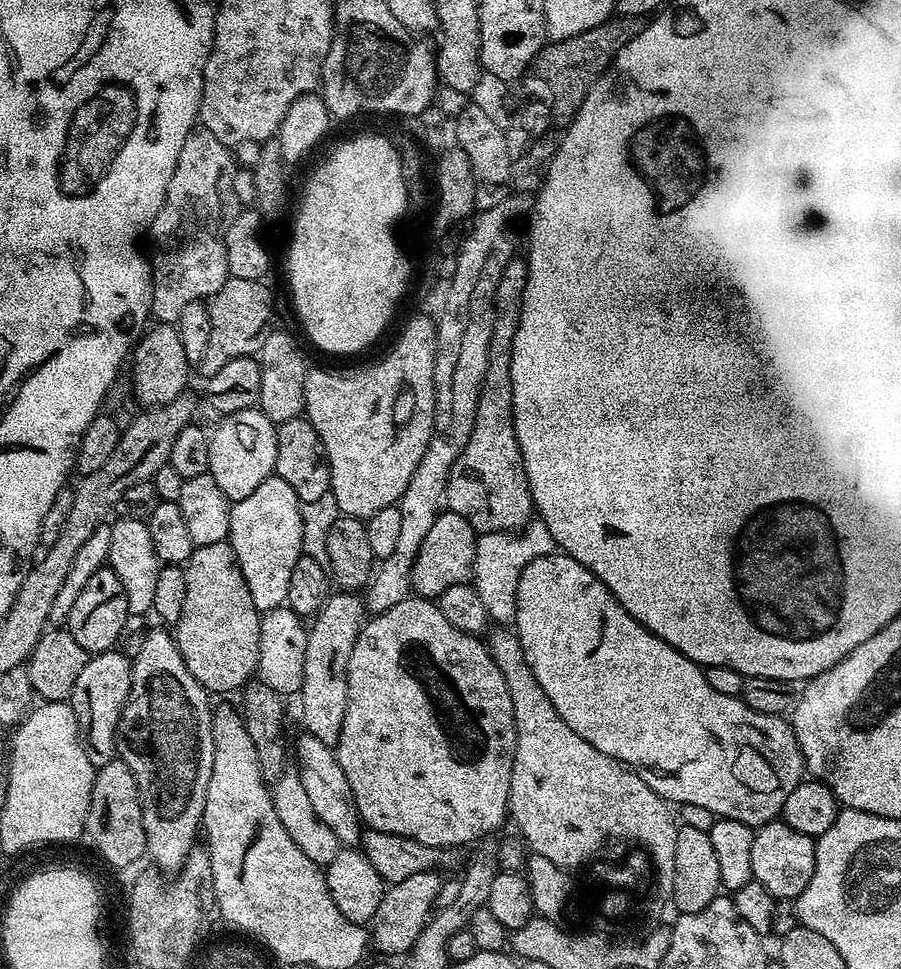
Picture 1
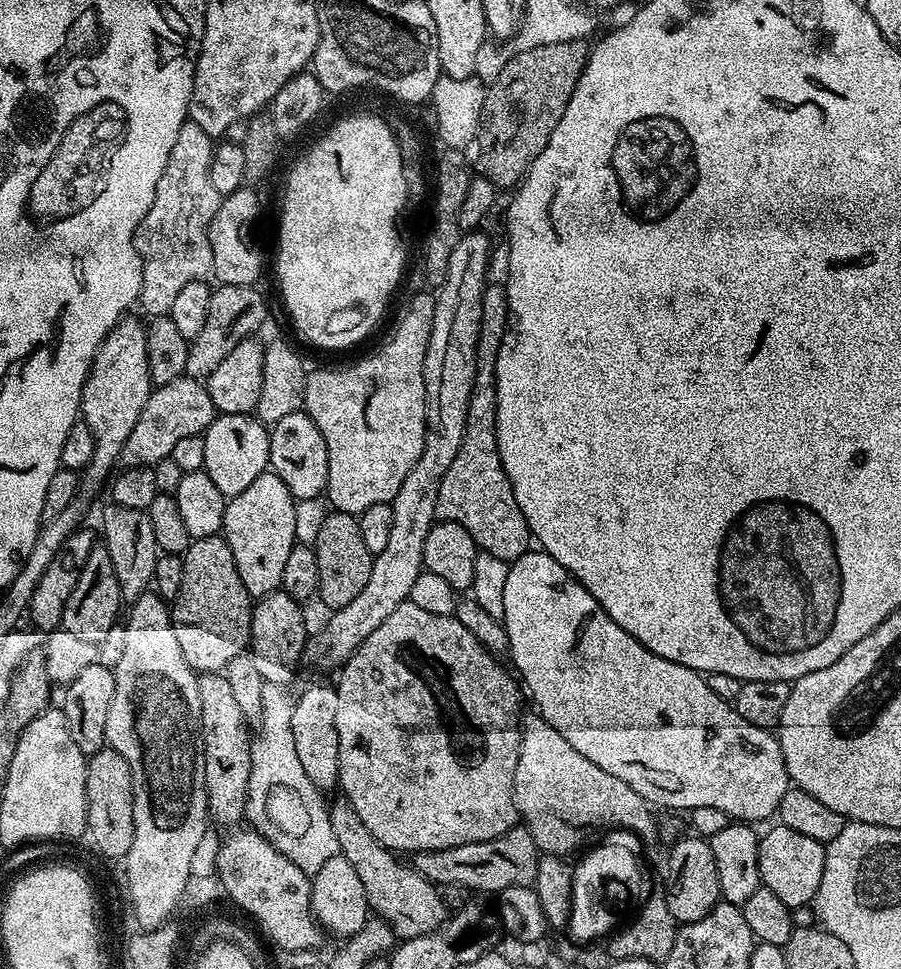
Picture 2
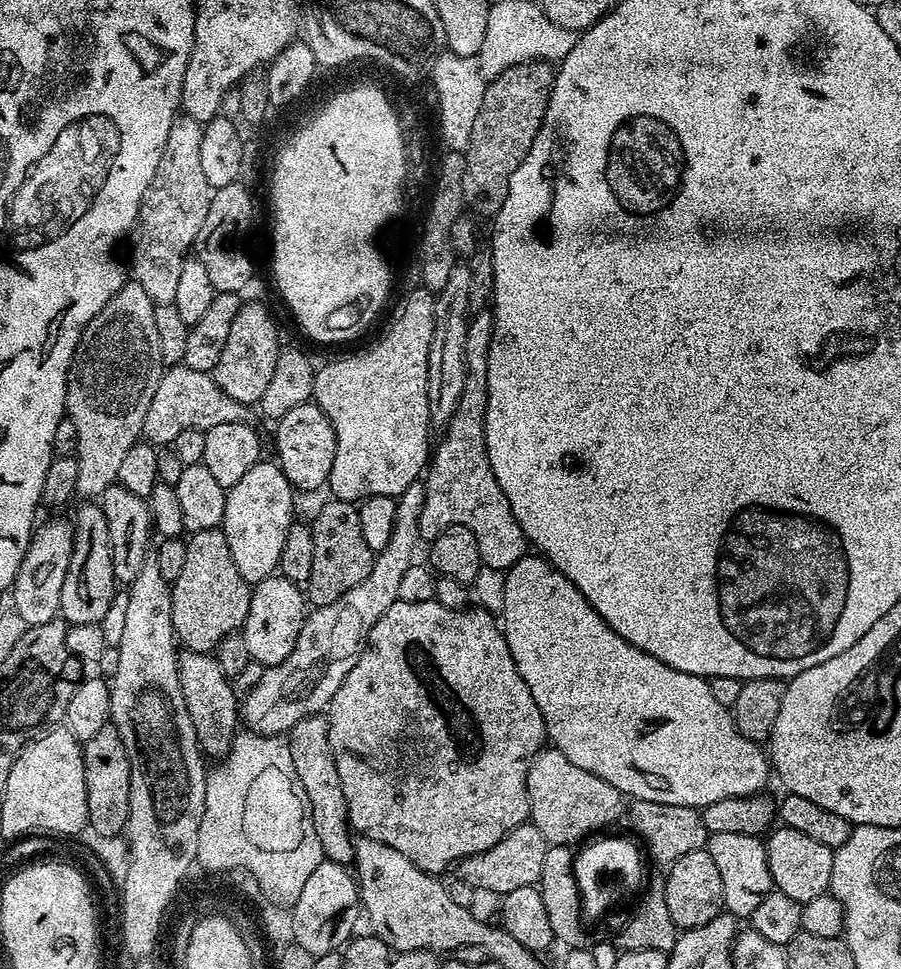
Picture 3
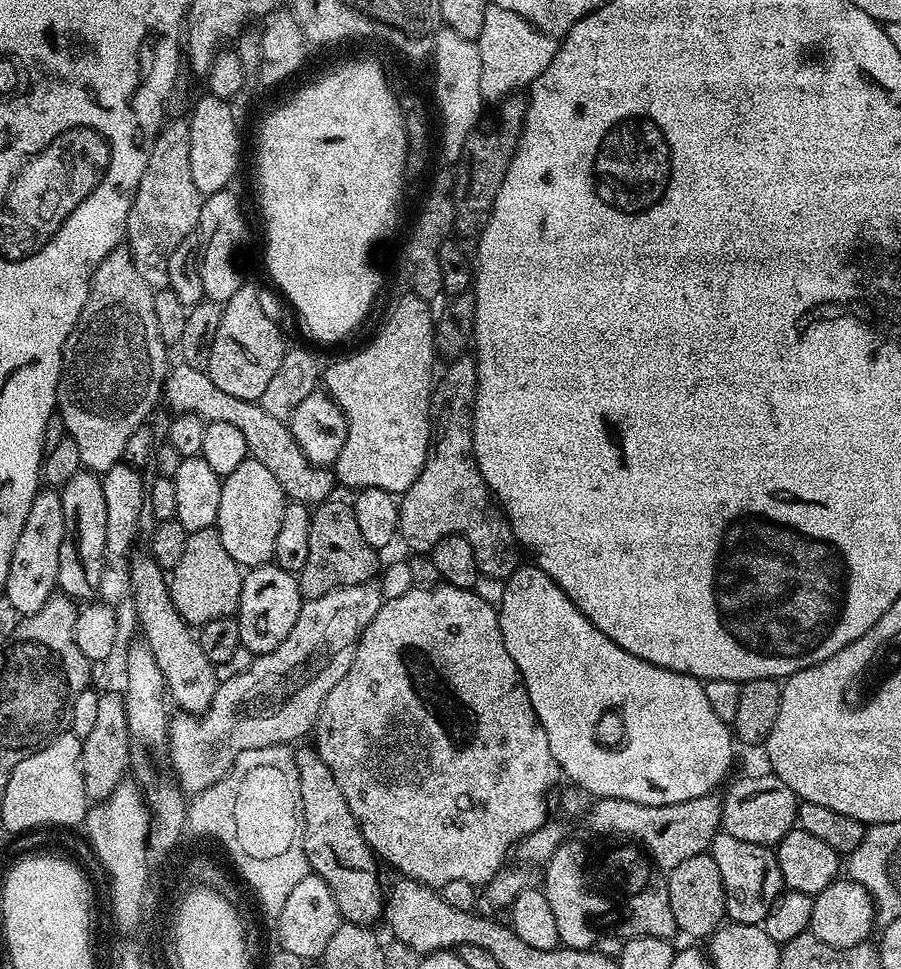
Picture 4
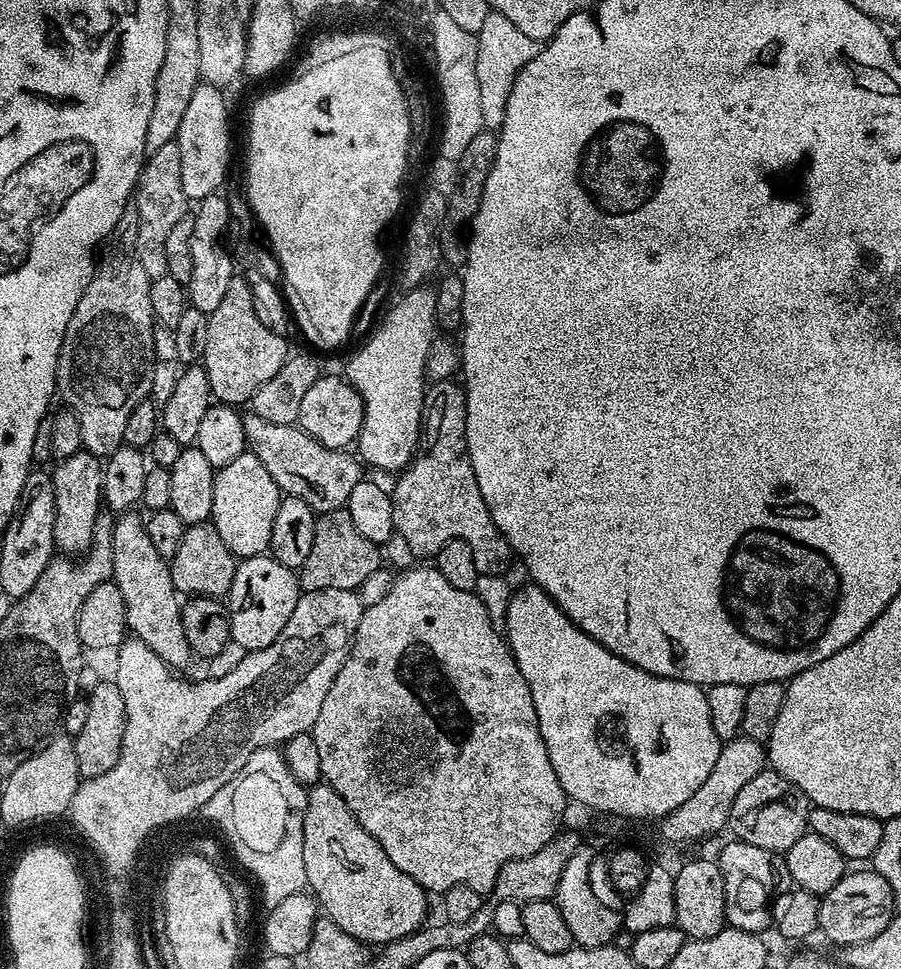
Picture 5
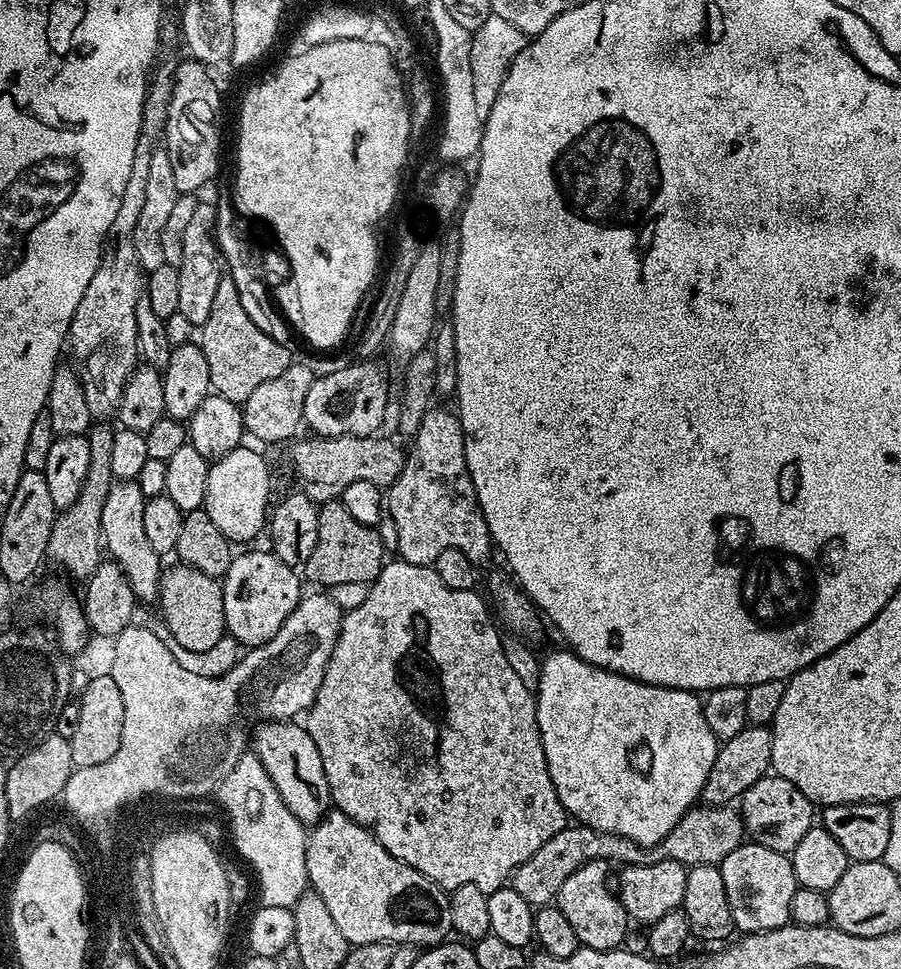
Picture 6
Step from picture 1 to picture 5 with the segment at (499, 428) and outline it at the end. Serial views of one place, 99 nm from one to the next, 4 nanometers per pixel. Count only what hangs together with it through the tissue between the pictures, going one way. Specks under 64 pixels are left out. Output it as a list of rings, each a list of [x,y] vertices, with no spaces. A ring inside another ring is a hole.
[[[455,379],[429,383],[424,389],[424,423],[420,430],[420,442],[412,463],[395,477],[396,485],[390,491],[394,502],[394,522],[398,534],[406,538],[410,550],[418,558],[435,557],[442,546],[451,540],[461,540],[474,550],[474,562],[481,576],[504,576],[507,568],[514,564],[514,553],[506,542],[502,530],[494,526],[490,510],[486,510],[486,498],[478,490],[478,478],[474,478],[474,466],[470,462],[468,443],[466,442],[466,394]]]

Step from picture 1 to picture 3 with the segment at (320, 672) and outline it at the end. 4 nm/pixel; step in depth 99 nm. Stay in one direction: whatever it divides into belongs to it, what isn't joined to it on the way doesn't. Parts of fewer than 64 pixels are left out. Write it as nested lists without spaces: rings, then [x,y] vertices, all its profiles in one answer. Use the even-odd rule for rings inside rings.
[[[320,714],[302,718],[302,722],[292,727],[287,741],[294,770],[298,770],[298,782],[302,782],[302,790],[306,790],[306,802],[310,802],[314,830],[318,830],[318,842],[322,842],[325,857],[345,866],[351,865],[354,833],[348,823],[346,794],[342,794],[338,766],[334,766],[334,754],[330,750],[327,719]]]

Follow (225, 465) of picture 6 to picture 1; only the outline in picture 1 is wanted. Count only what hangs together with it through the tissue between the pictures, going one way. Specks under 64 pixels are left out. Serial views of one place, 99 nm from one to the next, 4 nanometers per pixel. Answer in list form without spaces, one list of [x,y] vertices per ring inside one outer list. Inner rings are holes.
[[[275,474],[268,476],[246,498],[232,504],[227,541],[238,558],[250,598],[254,598],[254,606],[262,614],[285,607],[288,599],[290,574],[302,554],[300,543],[304,540],[304,516],[300,511],[302,505],[298,494],[294,494],[294,486],[282,482]]]

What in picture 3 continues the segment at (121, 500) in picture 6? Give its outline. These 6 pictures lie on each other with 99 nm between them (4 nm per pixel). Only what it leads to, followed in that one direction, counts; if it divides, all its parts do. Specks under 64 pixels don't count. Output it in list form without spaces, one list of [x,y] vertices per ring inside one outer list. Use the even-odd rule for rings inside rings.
[[[184,650],[179,653],[178,659],[178,674],[182,682],[182,694],[186,698],[186,710],[190,710],[190,722],[194,722],[201,749],[205,757],[223,758],[231,751],[232,741],[238,735],[238,696],[236,700],[233,681],[224,673],[222,666],[218,666],[215,655]]]

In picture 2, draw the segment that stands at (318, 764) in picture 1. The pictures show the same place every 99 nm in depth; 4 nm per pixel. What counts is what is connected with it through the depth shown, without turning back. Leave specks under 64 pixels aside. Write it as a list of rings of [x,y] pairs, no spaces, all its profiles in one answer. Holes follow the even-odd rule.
[[[339,799],[328,804],[330,827],[334,830],[334,838],[338,838],[339,855],[344,856],[346,862],[350,862],[350,866],[354,866],[359,880],[362,881],[369,909],[379,919],[386,921],[392,928],[392,933],[401,941],[421,936],[427,932],[435,932],[446,919],[446,909],[444,900],[440,896],[440,888],[426,878],[422,878],[422,874],[418,874],[409,863],[399,864],[396,861],[399,860],[397,853],[383,848],[374,838],[374,834],[370,834],[370,830],[366,830],[366,826],[362,826],[362,818],[358,818],[358,814],[354,814],[354,806],[350,806],[347,799]]]

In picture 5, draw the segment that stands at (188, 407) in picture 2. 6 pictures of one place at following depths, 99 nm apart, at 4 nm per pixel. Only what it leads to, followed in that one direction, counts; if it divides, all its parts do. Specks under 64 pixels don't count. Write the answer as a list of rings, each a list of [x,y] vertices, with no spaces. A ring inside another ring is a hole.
[[[255,414],[244,416],[244,429],[248,439],[247,447],[266,466],[270,478],[280,488],[284,496],[302,498],[306,506],[310,506],[317,514],[333,512],[335,508],[343,508],[350,498],[350,490],[365,479],[366,468],[351,451],[322,446],[314,438],[310,438],[304,429],[296,424],[275,424],[266,422],[266,418],[258,418]]]

